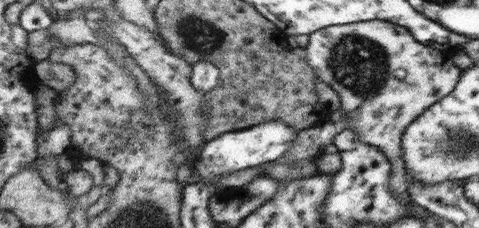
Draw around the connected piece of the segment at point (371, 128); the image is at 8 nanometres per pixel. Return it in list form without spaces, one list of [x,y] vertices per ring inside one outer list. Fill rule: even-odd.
[[[372,20],[355,24],[331,25],[311,33],[303,49],[303,57],[306,64],[314,70],[316,79],[320,79],[337,93],[338,109],[348,117],[349,130],[365,145],[376,147],[386,157],[387,162],[391,163],[388,181],[390,191],[396,197],[408,197],[408,180],[402,159],[402,133],[408,123],[437,100],[451,93],[454,85],[458,83],[458,81],[449,81],[453,79],[453,73],[451,77],[441,75],[445,69],[449,69],[450,55],[441,50],[435,51],[435,48],[429,46],[425,47],[402,26],[387,21]]]

